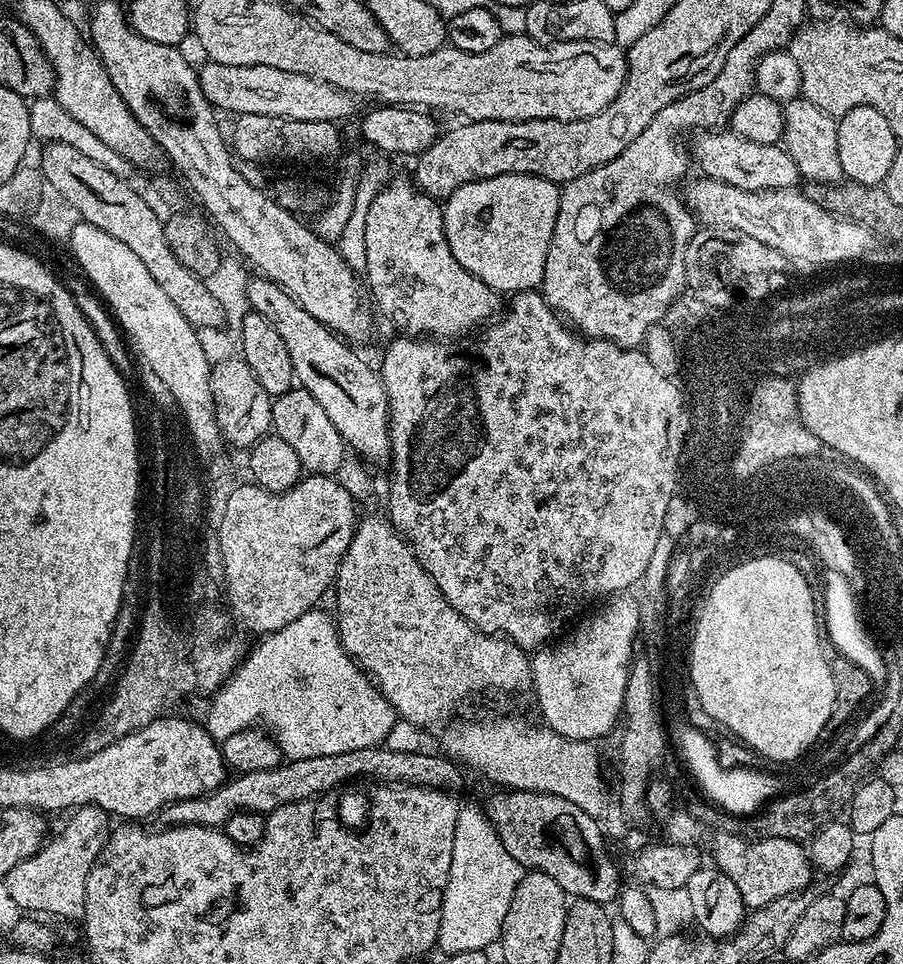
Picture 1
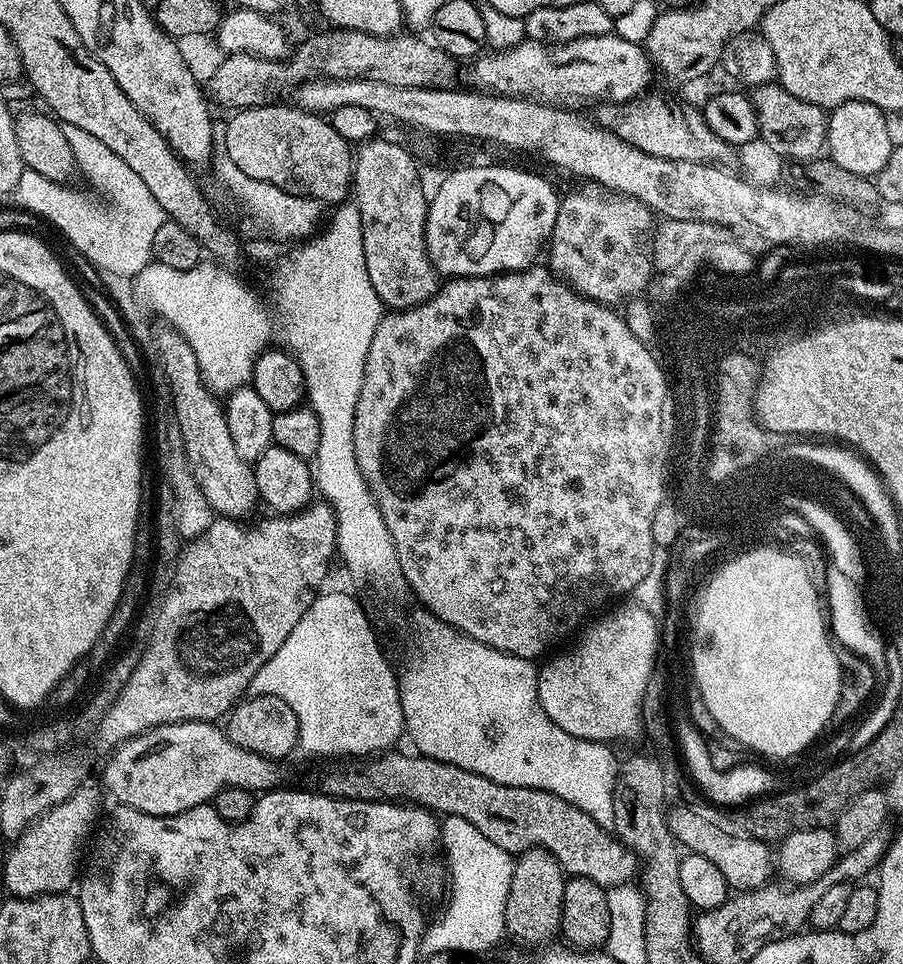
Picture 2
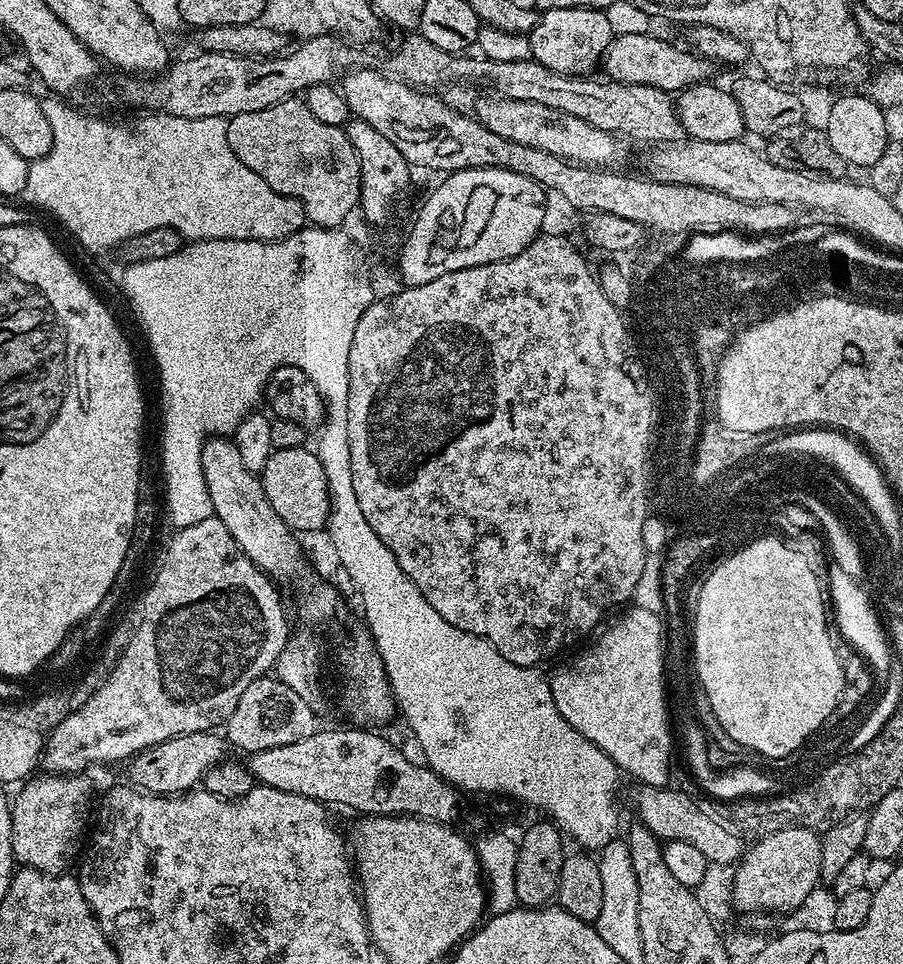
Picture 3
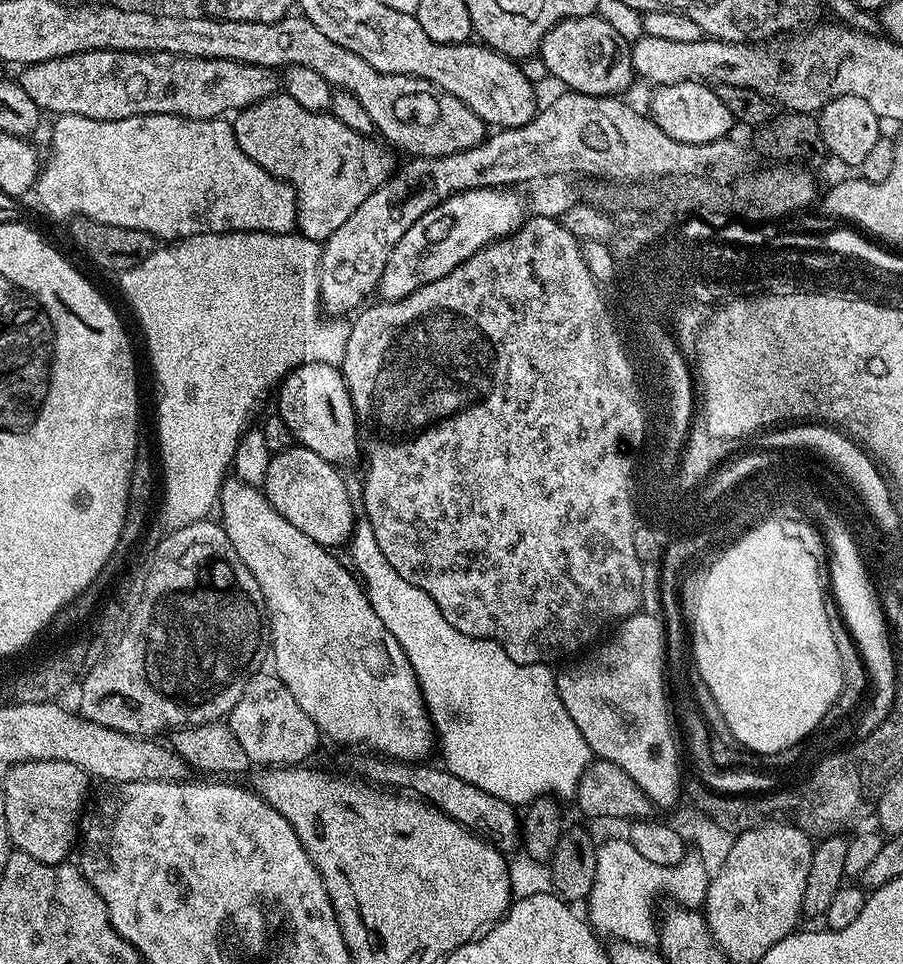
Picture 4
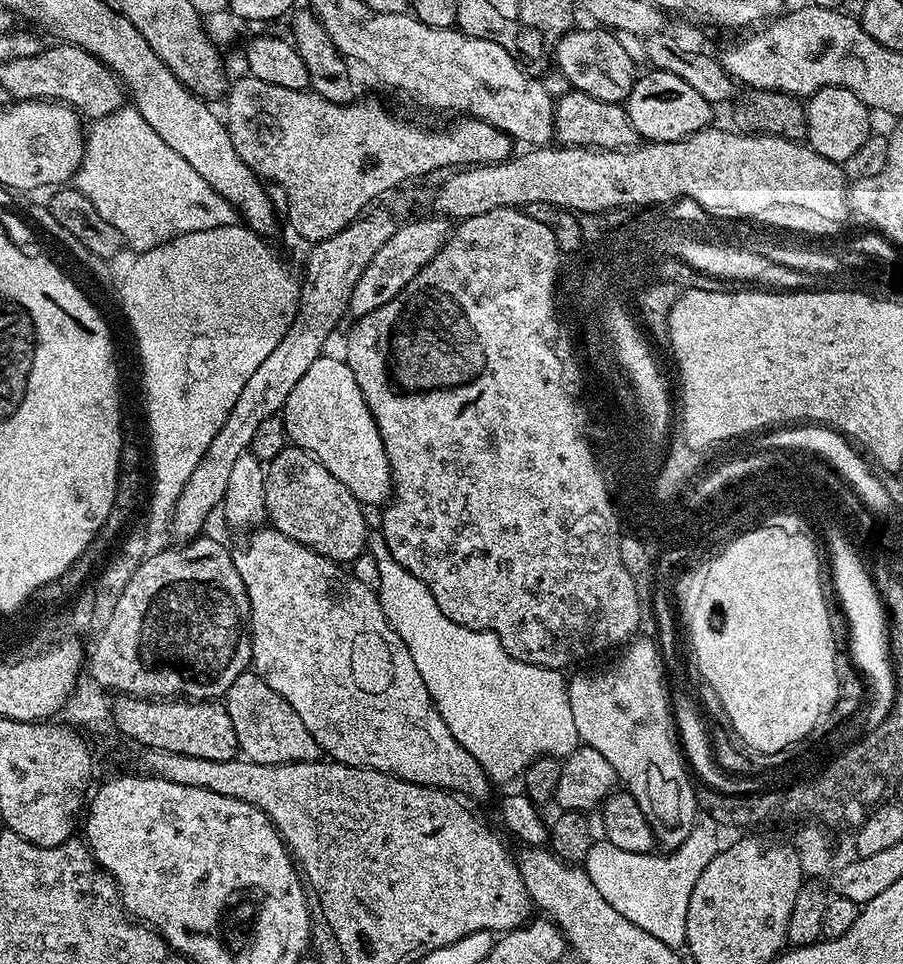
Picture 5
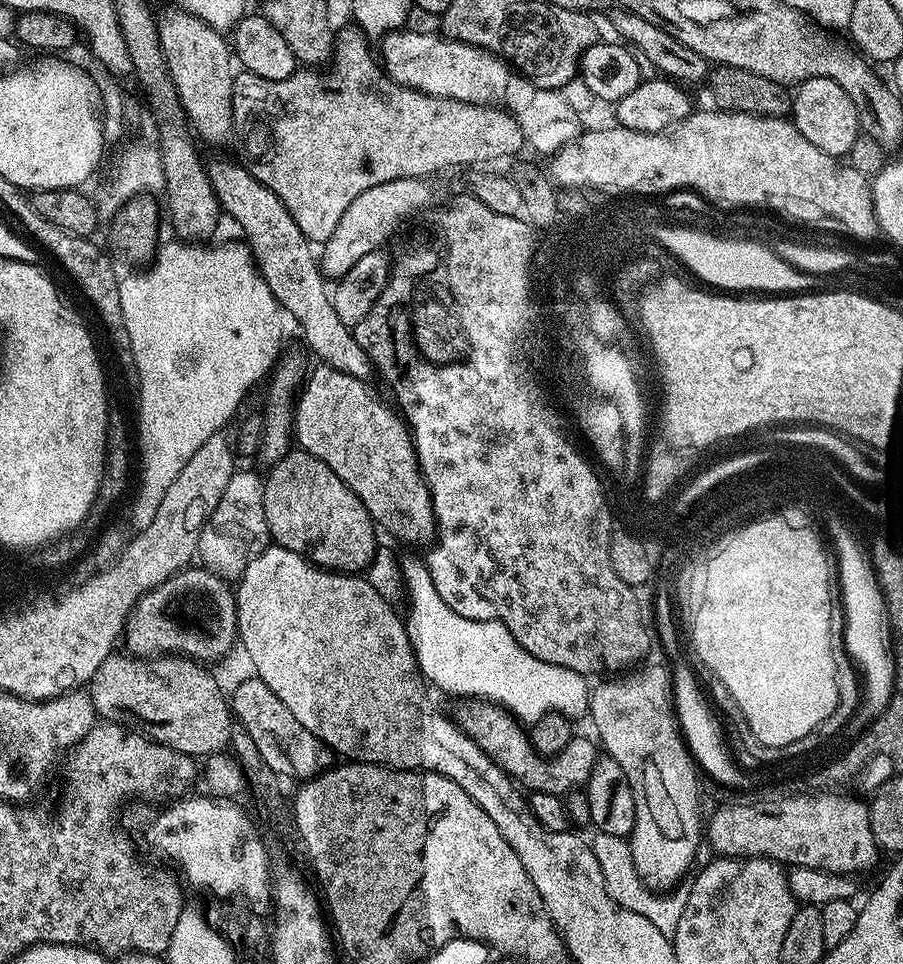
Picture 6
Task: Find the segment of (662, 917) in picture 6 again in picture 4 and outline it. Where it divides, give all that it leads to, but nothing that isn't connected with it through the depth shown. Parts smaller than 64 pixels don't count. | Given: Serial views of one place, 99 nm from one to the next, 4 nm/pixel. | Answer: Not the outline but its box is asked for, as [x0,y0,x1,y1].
[586,837,708,947]

